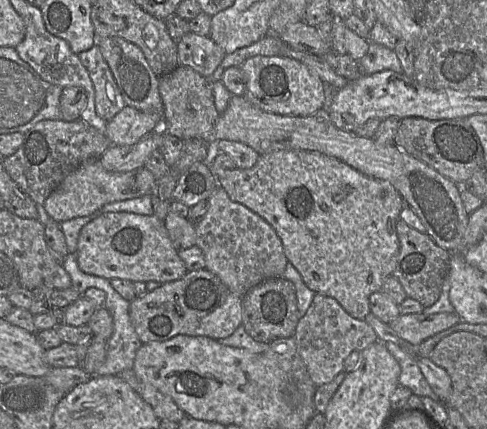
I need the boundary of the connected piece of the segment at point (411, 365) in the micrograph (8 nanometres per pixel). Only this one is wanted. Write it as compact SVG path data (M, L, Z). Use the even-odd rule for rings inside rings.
M393 342L383 343L400 365L399 385L410 389L412 394L419 397L438 400L419 368L417 358Z

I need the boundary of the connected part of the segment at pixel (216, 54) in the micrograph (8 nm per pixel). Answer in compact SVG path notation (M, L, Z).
M192 31L177 41L177 52L180 65L188 66L208 79L227 55L209 36Z

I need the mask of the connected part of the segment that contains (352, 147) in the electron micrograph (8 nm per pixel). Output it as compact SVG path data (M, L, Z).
M232 95L227 109L220 114L216 122L214 139L216 141L231 140L244 143L260 155L278 150L316 151L341 160L369 177L387 180L399 191L405 203L419 216L425 226L426 233L439 246L450 252L461 247L470 214L464 208L459 185L422 160L403 151L395 143L380 145L373 138L356 136L352 131L338 129L325 109L320 109L309 116L280 115L263 111L245 96Z

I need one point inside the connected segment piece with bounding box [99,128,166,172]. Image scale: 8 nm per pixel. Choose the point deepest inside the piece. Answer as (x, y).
(116, 158)

